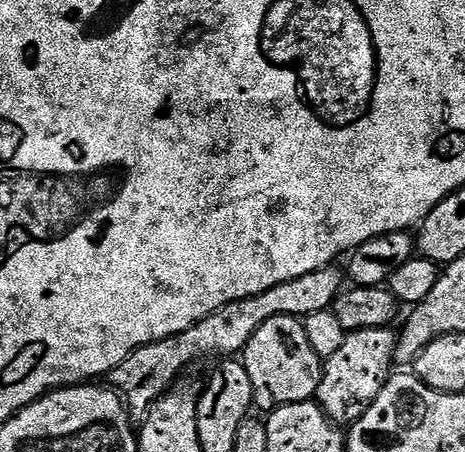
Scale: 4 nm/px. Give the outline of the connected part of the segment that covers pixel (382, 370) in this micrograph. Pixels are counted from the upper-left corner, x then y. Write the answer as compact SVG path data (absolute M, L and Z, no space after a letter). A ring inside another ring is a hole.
M392 327L371 328L348 333L339 351L327 357L321 369L315 402L332 424L352 426L356 420L363 418L363 414L367 414L389 381L389 367L394 367L393 350L396 347L397 332Z

